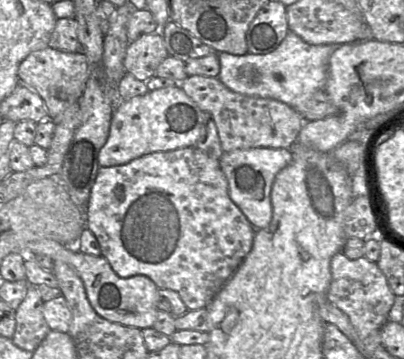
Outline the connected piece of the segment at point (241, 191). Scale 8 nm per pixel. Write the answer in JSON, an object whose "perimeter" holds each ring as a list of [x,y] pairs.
{"perimeter":[[[253,148],[224,152],[220,167],[228,182],[230,199],[255,229],[266,228],[272,219],[271,188],[277,173],[292,160],[289,149]]]}

